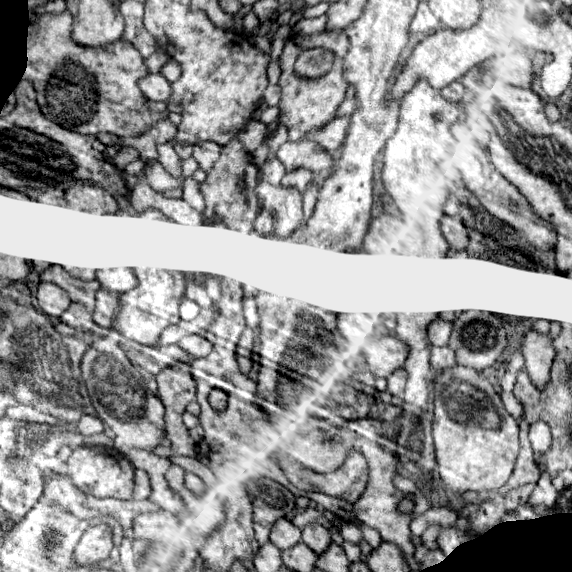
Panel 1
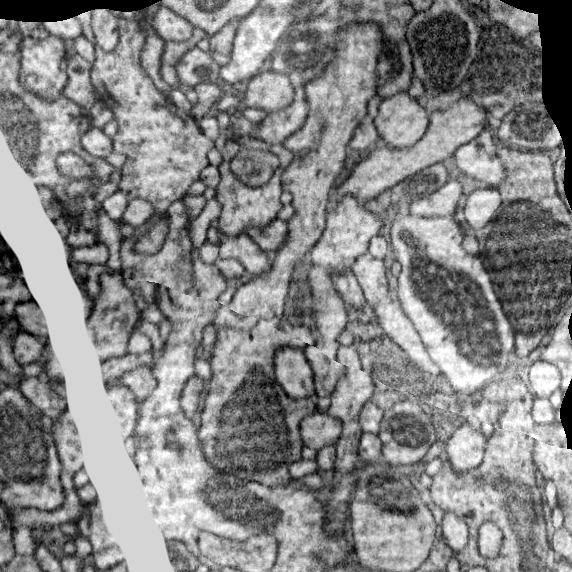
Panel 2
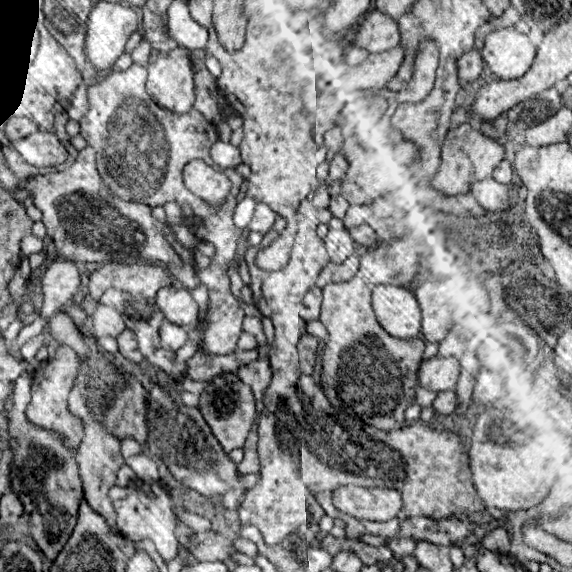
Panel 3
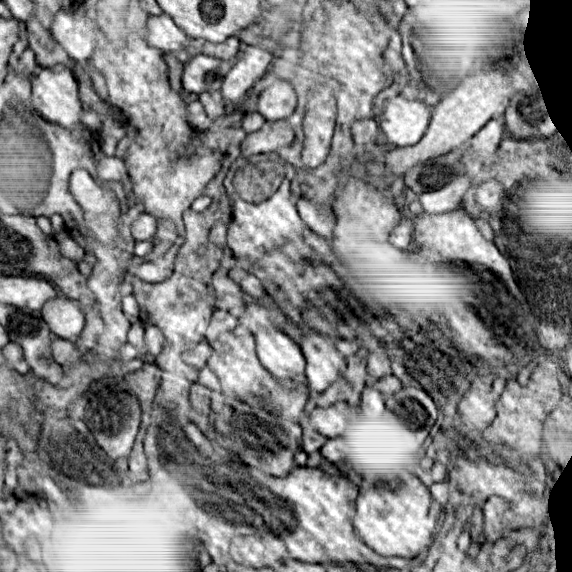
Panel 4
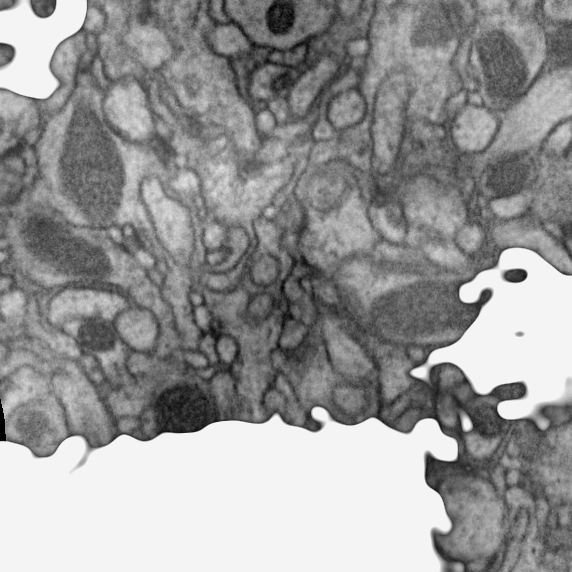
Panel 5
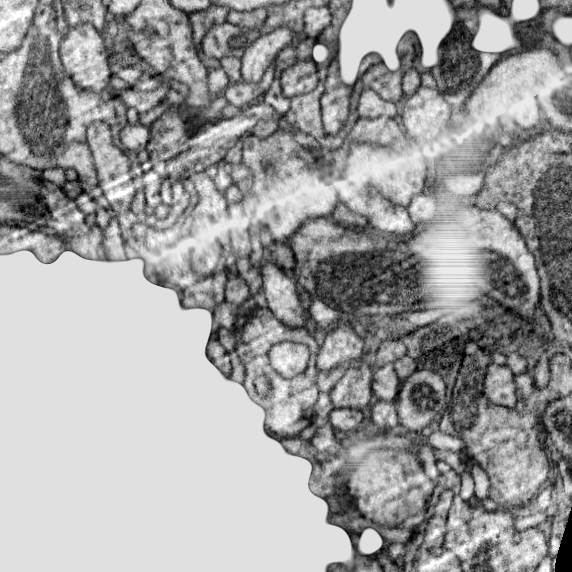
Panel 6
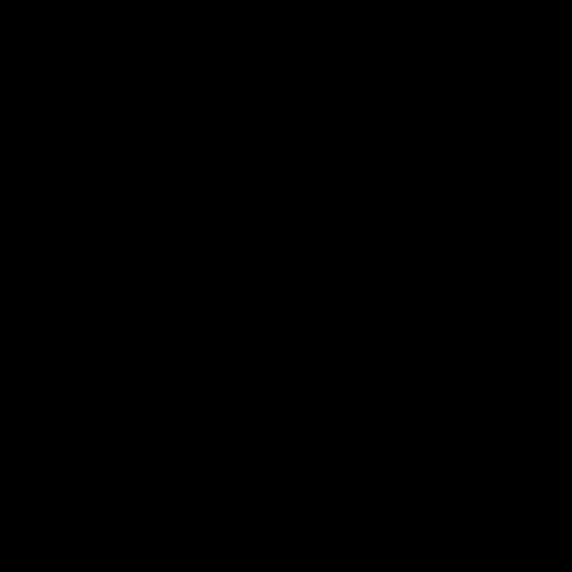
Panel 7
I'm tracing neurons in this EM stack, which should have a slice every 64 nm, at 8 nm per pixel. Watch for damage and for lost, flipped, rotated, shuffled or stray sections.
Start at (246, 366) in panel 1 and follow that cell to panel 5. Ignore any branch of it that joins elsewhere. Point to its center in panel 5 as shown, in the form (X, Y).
(277, 405)

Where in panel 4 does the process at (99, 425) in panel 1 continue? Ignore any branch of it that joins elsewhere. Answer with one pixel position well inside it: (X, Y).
(14, 452)

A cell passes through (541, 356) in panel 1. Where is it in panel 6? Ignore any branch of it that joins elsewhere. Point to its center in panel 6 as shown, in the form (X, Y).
(500, 388)

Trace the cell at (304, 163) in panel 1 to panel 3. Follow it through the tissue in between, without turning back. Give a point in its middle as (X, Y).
(391, 223)

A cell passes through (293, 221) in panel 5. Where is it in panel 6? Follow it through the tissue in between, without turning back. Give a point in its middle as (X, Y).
(242, 174)

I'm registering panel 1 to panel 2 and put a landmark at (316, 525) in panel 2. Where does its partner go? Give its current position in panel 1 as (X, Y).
(401, 450)

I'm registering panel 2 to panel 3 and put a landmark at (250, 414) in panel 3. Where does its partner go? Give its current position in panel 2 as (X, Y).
(136, 417)

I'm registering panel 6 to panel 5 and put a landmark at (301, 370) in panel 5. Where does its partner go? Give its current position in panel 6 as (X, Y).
(242, 325)

